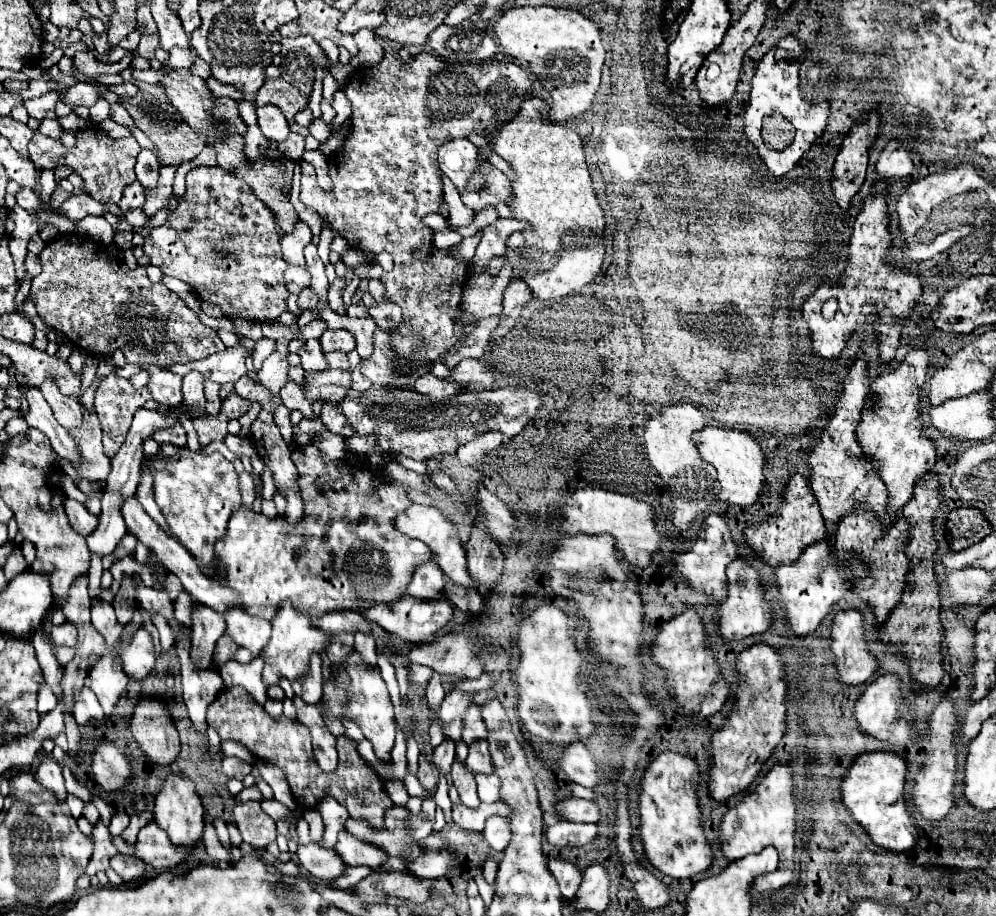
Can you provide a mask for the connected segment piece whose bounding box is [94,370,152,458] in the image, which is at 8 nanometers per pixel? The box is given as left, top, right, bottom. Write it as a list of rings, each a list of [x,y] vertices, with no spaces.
[[[114,370],[104,378],[104,382],[100,382],[100,386],[96,388],[94,406],[102,424],[104,454],[108,458],[112,458],[116,450],[120,450],[134,412],[142,408],[144,402],[150,398],[152,394],[148,388],[134,390],[130,380],[120,378]]]

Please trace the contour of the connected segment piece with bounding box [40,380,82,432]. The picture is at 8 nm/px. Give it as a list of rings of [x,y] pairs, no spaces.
[[[46,380],[40,386],[40,392],[46,398],[46,402],[50,404],[52,412],[56,414],[56,420],[60,422],[60,426],[64,426],[64,430],[72,432],[72,430],[76,430],[76,426],[80,426],[80,422],[82,422],[82,404],[80,404],[78,398],[60,394],[58,386],[52,380]]]

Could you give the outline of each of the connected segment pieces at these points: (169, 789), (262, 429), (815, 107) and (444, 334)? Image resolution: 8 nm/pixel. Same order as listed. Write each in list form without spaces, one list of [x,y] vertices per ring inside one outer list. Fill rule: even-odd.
[[[172,772],[164,780],[162,790],[156,794],[154,818],[158,826],[166,830],[166,834],[174,844],[198,844],[202,840],[202,830],[204,830],[202,798],[198,796],[194,782],[184,772]]]
[[[262,386],[256,388],[252,400],[256,400],[256,402],[262,406],[260,418],[252,424],[254,446],[256,446],[258,454],[260,454],[260,458],[264,458],[266,466],[272,470],[276,488],[278,488],[278,490],[286,496],[286,500],[288,500],[288,506],[286,506],[284,516],[288,518],[288,522],[298,522],[298,520],[304,516],[304,506],[302,506],[302,498],[300,498],[300,492],[298,492],[298,484],[296,484],[298,470],[296,470],[296,466],[294,466],[294,462],[292,462],[292,458],[290,458],[290,448],[288,448],[288,444],[284,442],[284,438],[282,438],[282,434],[280,434],[280,430],[278,430],[278,426],[276,426],[276,422],[274,422],[274,410],[276,410],[278,404],[282,404],[282,400],[280,400],[280,396],[272,396],[272,394],[268,394],[268,392],[262,394]]]
[[[788,34],[788,36],[784,36],[778,42],[778,46],[770,48],[764,54],[764,58],[758,60],[756,74],[752,78],[752,92],[750,92],[750,100],[748,100],[748,110],[746,110],[746,116],[744,116],[746,138],[756,144],[758,154],[762,156],[762,160],[766,162],[768,170],[774,176],[784,176],[788,170],[792,170],[792,166],[802,158],[802,154],[812,146],[812,142],[824,132],[828,116],[830,116],[830,104],[828,104],[828,100],[808,102],[802,96],[800,80],[798,80],[798,66],[800,64],[796,64],[796,54],[798,54],[798,58],[808,60],[806,52],[804,52],[804,46],[800,44],[800,38],[796,34]],[[772,112],[784,114],[796,126],[796,138],[784,150],[774,150],[770,146],[766,146],[764,140],[761,138],[762,116],[772,114]]]
[[[384,52],[384,58],[376,66],[356,70],[344,86],[344,94],[352,104],[352,128],[340,152],[328,160],[330,176],[334,182],[332,192],[322,192],[314,182],[314,168],[302,164],[302,204],[316,210],[320,218],[328,220],[332,232],[340,234],[350,248],[364,254],[390,252],[394,256],[394,270],[382,274],[380,280],[388,290],[388,298],[396,302],[404,314],[404,324],[391,332],[397,355],[402,358],[398,362],[398,370],[406,370],[404,358],[410,358],[415,364],[434,362],[442,352],[446,352],[460,340],[460,334],[468,334],[468,330],[472,330],[472,326],[476,326],[478,322],[474,314],[468,314],[462,308],[464,284],[472,274],[470,264],[454,254],[452,248],[436,248],[432,228],[422,224],[422,218],[428,212],[440,212],[444,204],[442,172],[436,160],[438,150],[452,138],[468,138],[470,132],[478,132],[482,136],[492,134],[492,130],[498,130],[498,126],[510,122],[518,114],[522,102],[528,98],[530,88],[532,78],[528,76],[528,72],[522,66],[506,60],[452,64],[436,58],[434,54],[422,52],[402,62],[390,52]],[[416,250],[428,252],[424,260],[416,258]],[[456,320],[460,320],[462,326],[458,326]],[[418,342],[426,342],[428,350],[416,354],[414,349]]]

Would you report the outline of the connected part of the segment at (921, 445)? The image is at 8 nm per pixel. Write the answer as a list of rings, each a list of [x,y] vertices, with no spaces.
[[[912,348],[890,374],[872,380],[870,392],[878,396],[878,406],[864,410],[862,422],[856,430],[864,454],[874,458],[880,470],[880,478],[890,492],[890,520],[894,520],[898,508],[902,508],[912,498],[916,480],[922,478],[936,462],[936,444],[924,434],[926,428],[922,426],[922,416],[918,410],[920,392],[934,358],[936,352],[930,348]]]

